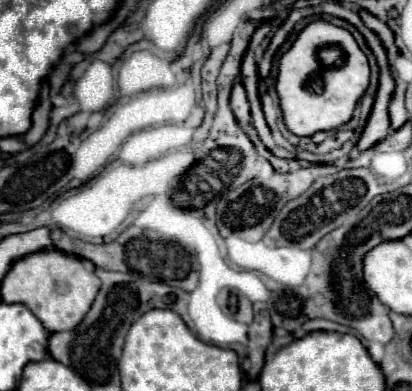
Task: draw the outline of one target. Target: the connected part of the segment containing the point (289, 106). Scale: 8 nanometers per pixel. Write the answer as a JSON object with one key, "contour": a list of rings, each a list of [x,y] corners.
{"contour":[[[326,20],[310,22],[296,38],[292,48],[280,58],[276,92],[280,96],[280,108],[284,112],[284,122],[296,136],[312,136],[320,130],[334,130],[352,118],[352,112],[370,84],[370,64],[366,54],[356,44],[354,36]]]}

